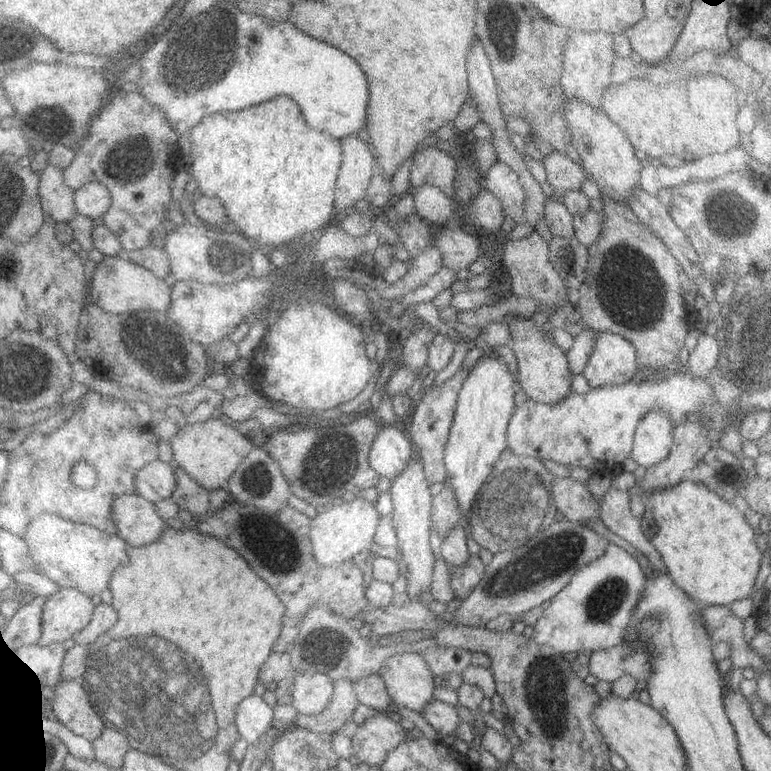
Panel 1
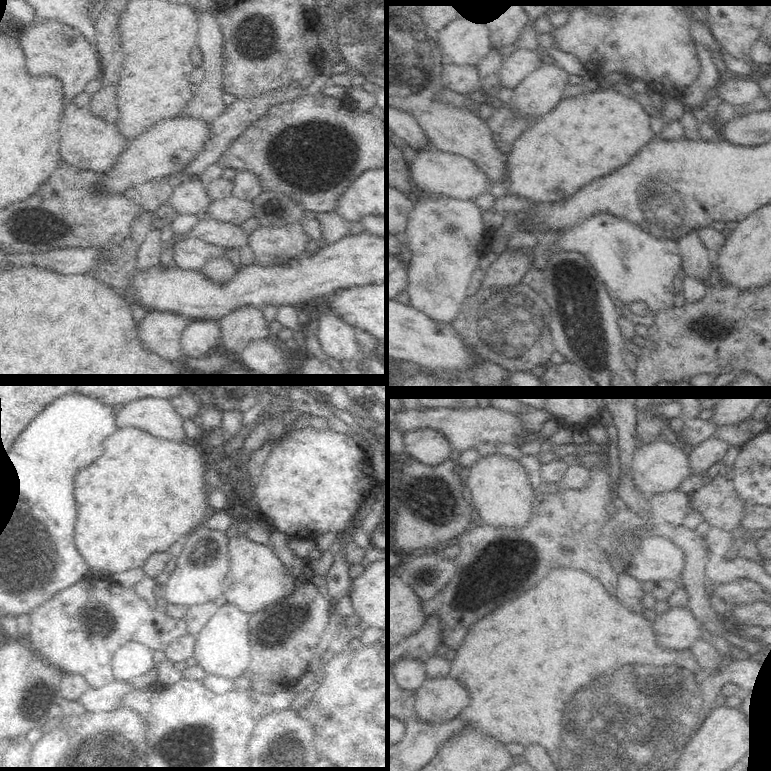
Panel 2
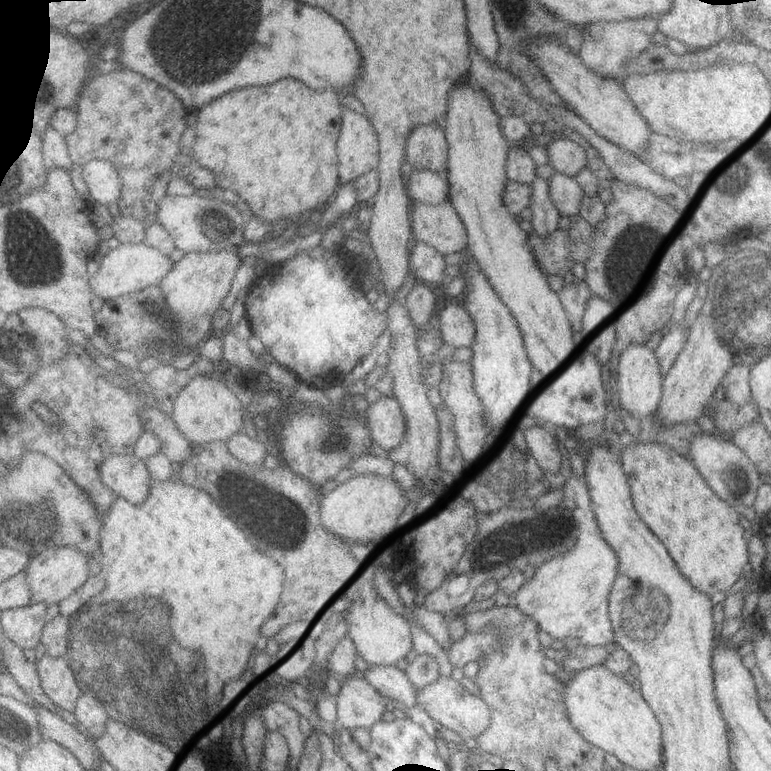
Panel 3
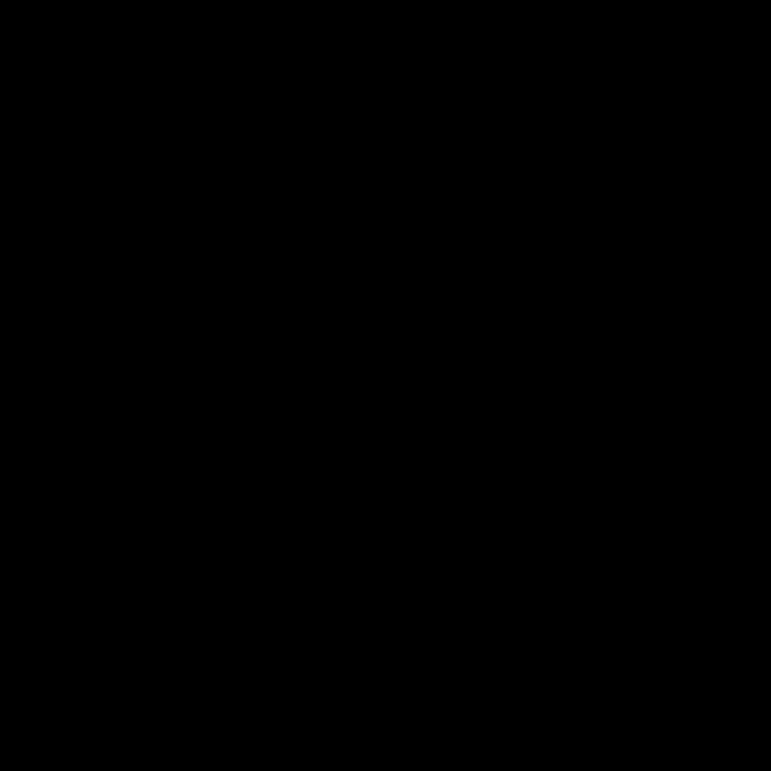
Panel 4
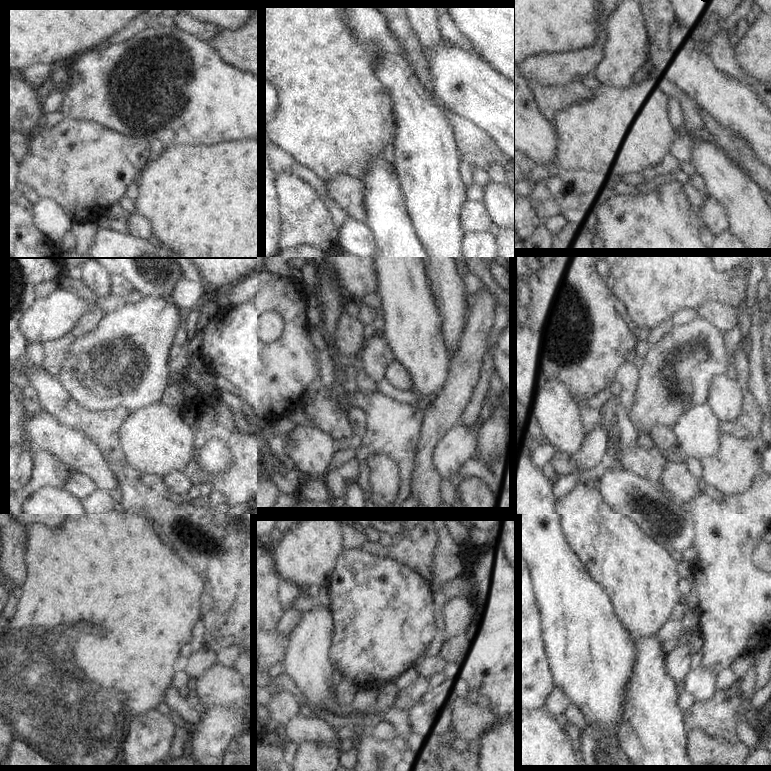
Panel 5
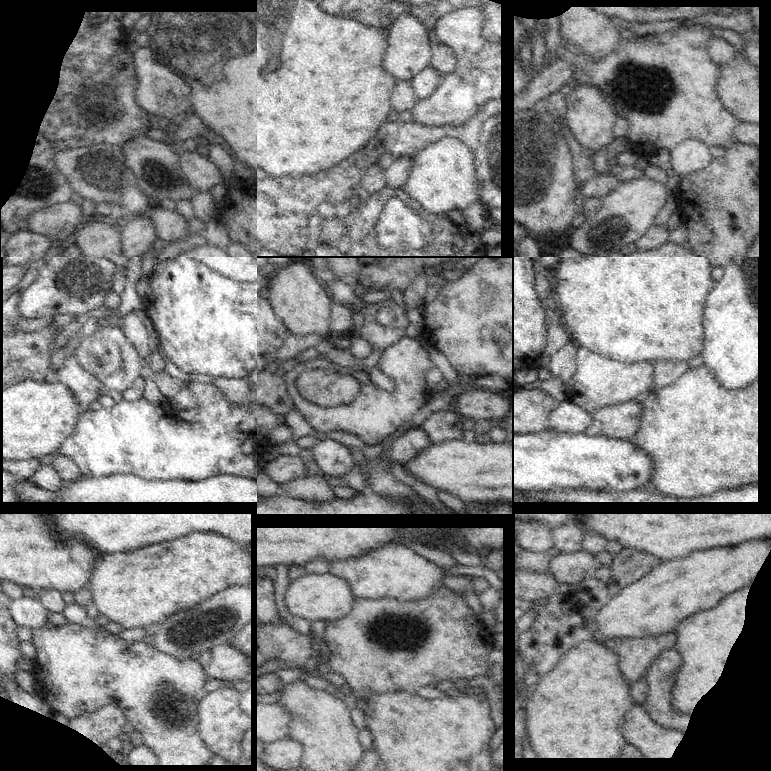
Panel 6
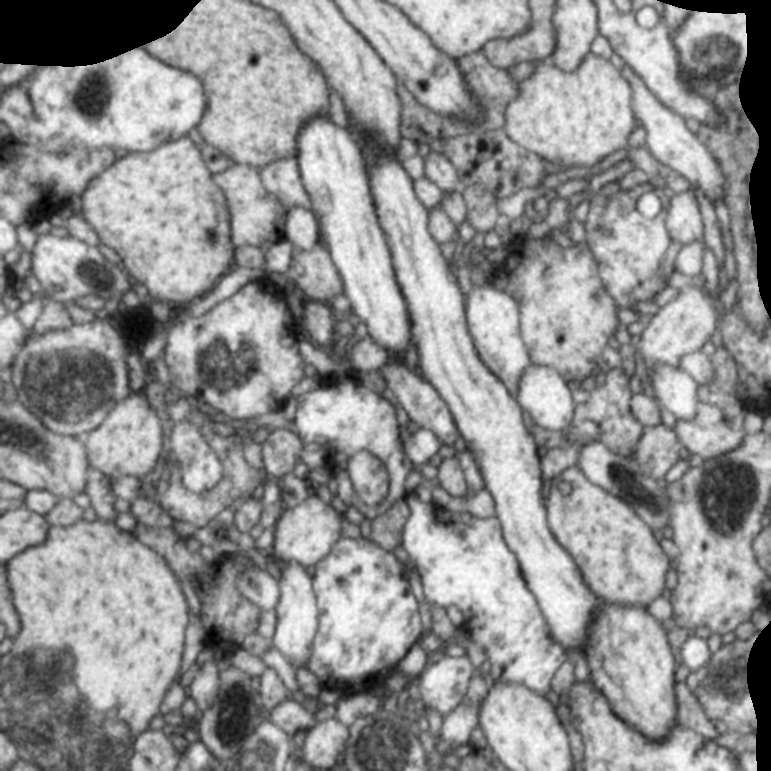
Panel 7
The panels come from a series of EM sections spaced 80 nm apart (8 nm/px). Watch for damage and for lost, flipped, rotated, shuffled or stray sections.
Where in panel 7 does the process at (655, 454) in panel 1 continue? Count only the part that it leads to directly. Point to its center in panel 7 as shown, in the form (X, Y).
(541, 393)

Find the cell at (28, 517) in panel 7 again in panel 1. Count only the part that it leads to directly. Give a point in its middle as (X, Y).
(139, 522)

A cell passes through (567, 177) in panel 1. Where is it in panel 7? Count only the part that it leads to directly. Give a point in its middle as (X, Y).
(436, 168)

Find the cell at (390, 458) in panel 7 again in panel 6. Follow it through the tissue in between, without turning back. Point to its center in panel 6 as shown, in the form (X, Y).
(375, 413)

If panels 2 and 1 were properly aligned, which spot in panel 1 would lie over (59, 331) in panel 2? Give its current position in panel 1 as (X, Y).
(410, 55)

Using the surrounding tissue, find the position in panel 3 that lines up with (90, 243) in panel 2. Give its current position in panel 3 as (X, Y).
(508, 70)

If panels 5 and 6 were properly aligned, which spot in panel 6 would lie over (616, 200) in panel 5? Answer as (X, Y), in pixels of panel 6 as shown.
(488, 720)

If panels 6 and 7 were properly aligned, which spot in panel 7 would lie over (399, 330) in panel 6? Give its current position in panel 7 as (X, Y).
(287, 438)

